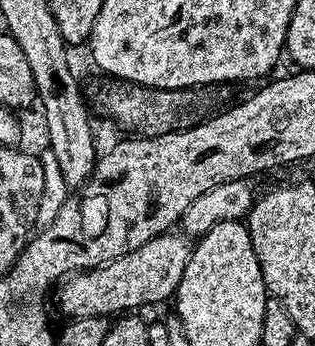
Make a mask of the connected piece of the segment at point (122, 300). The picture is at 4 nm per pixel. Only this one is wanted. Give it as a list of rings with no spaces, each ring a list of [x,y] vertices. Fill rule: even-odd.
[[[180,233],[154,237],[146,241],[146,245],[134,249],[134,253],[126,253],[105,267],[78,271],[67,276],[55,292],[56,303],[65,317],[74,320],[103,315],[120,317],[135,312],[132,311],[135,307],[148,307],[151,303],[164,303],[167,299],[169,302],[182,281],[182,273],[186,273],[193,248],[193,244]]]

